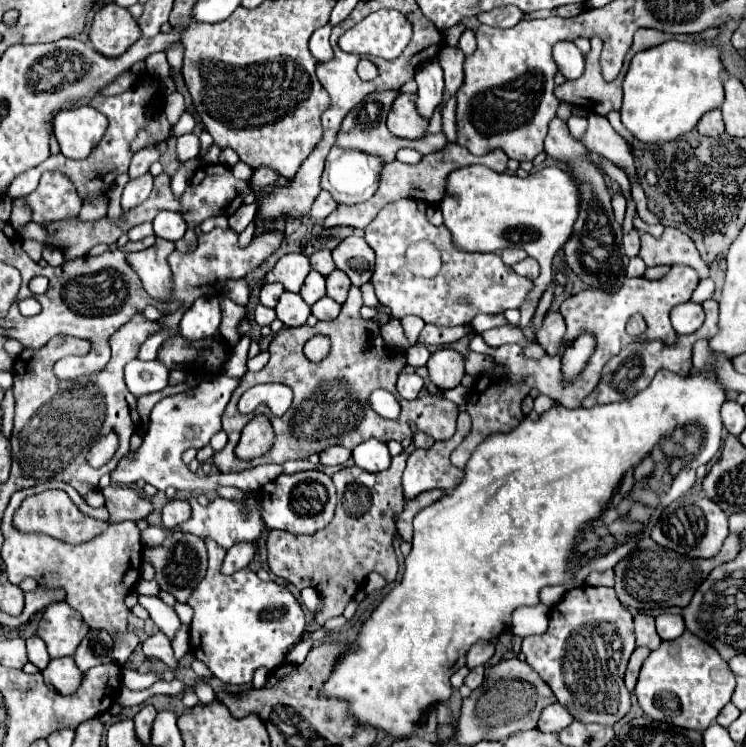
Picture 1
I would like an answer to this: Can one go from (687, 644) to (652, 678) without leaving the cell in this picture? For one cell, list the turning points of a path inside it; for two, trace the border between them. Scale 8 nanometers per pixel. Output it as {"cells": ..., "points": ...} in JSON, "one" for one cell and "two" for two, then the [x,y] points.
{"cells":"one","points":[[677,662]]}

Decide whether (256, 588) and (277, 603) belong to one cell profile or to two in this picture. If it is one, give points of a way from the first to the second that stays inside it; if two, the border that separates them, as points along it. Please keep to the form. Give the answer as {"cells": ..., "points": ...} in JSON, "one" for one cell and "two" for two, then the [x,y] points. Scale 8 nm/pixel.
{"cells":"one","points":[[265,601]]}

